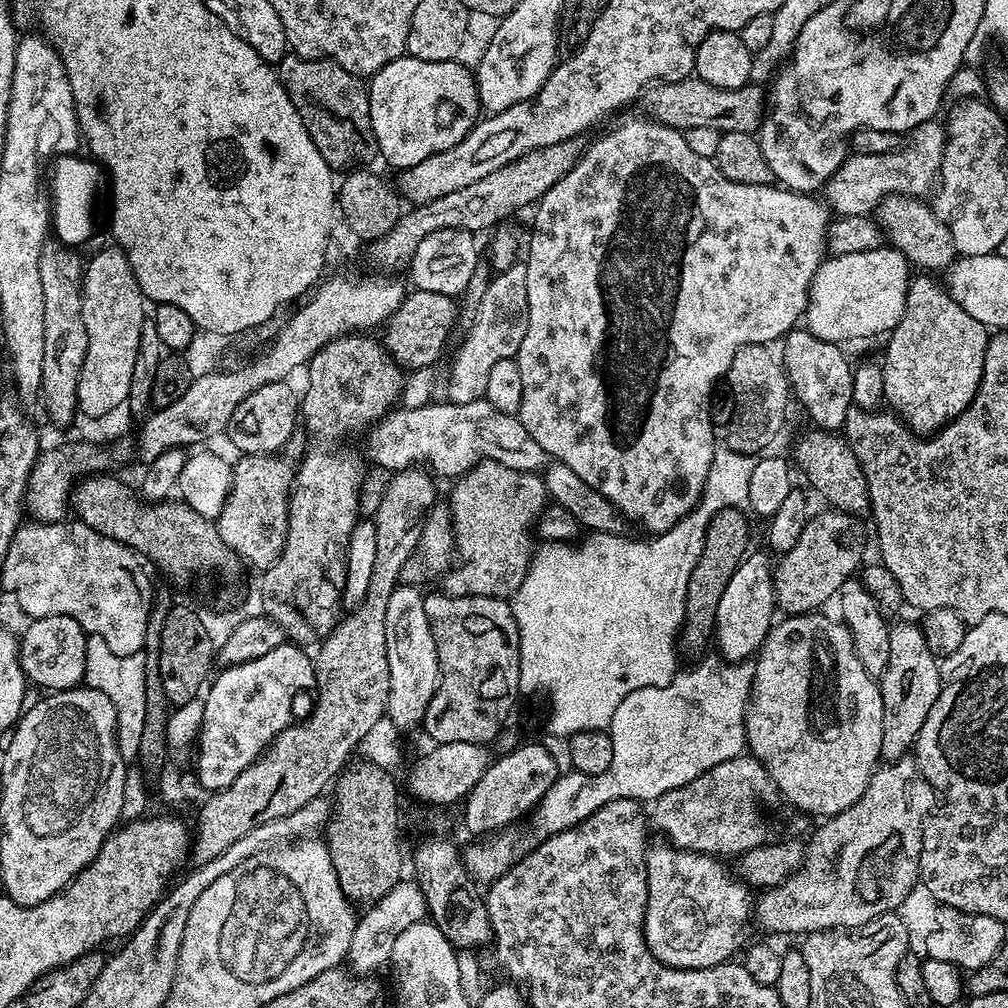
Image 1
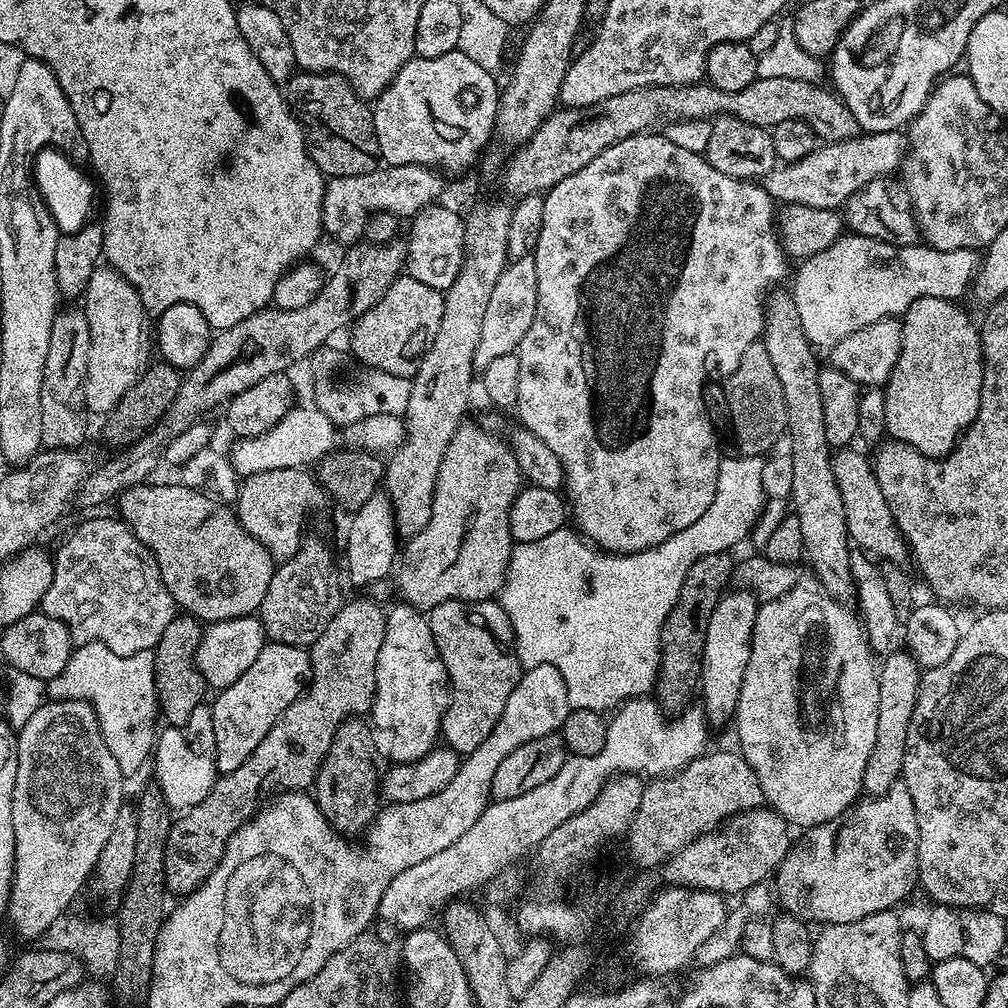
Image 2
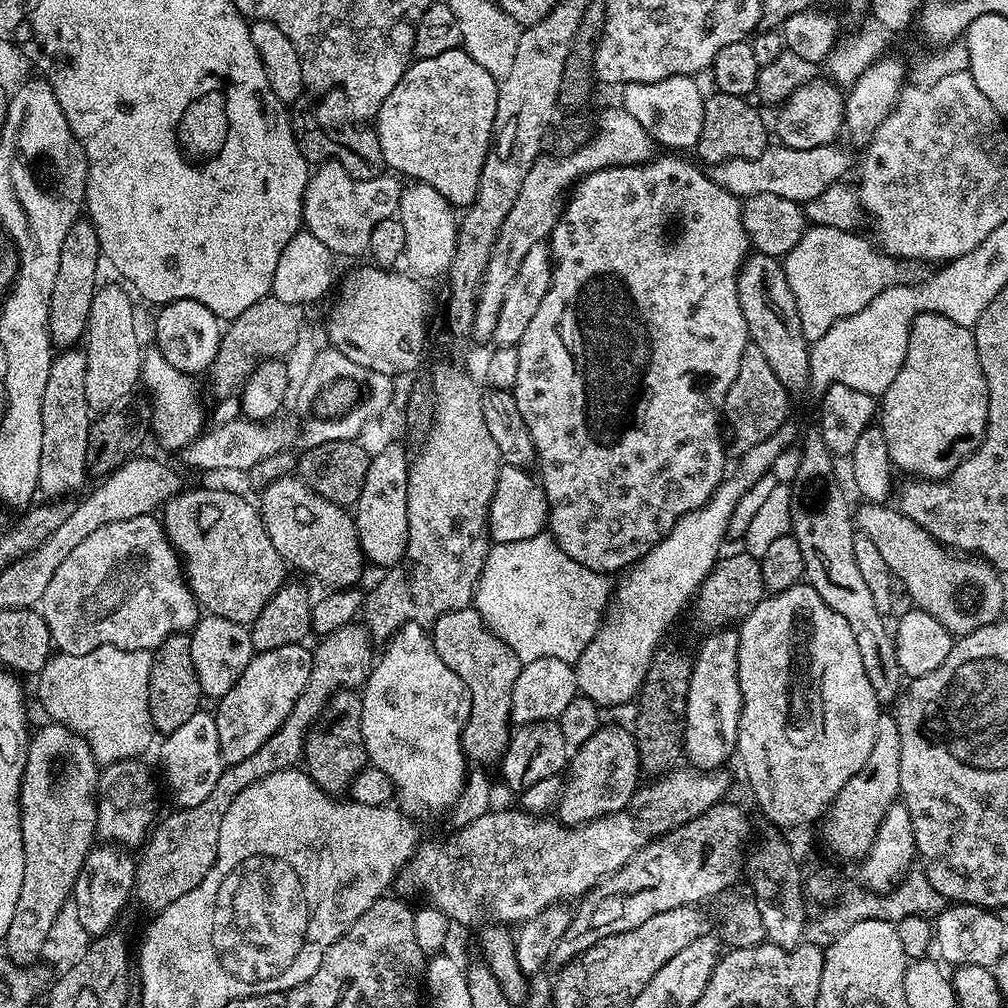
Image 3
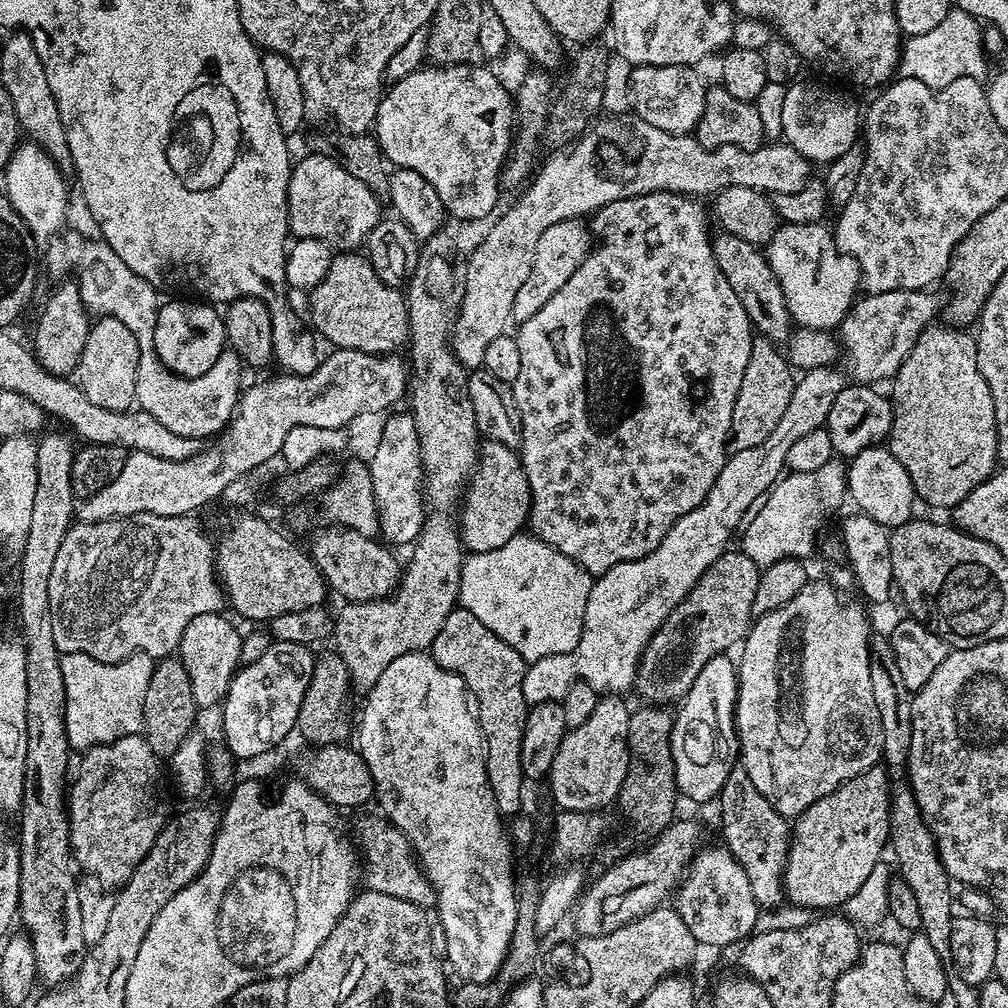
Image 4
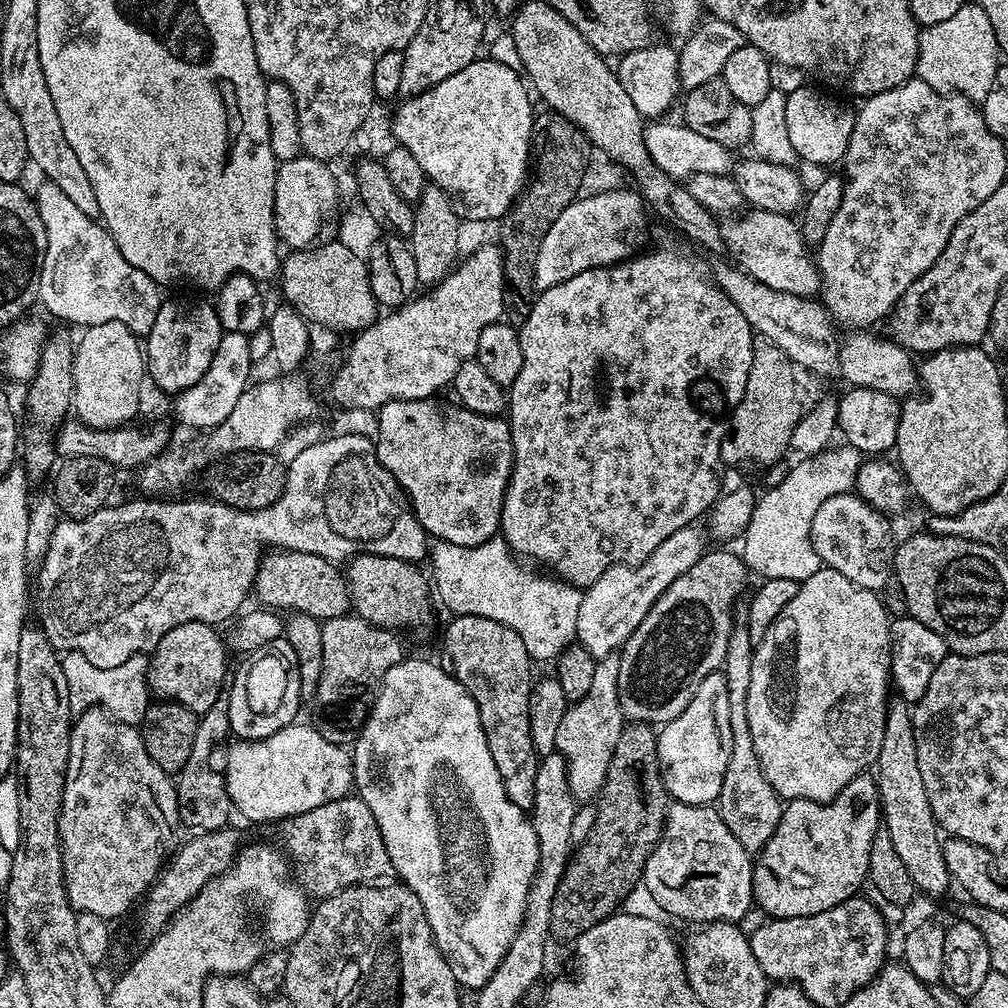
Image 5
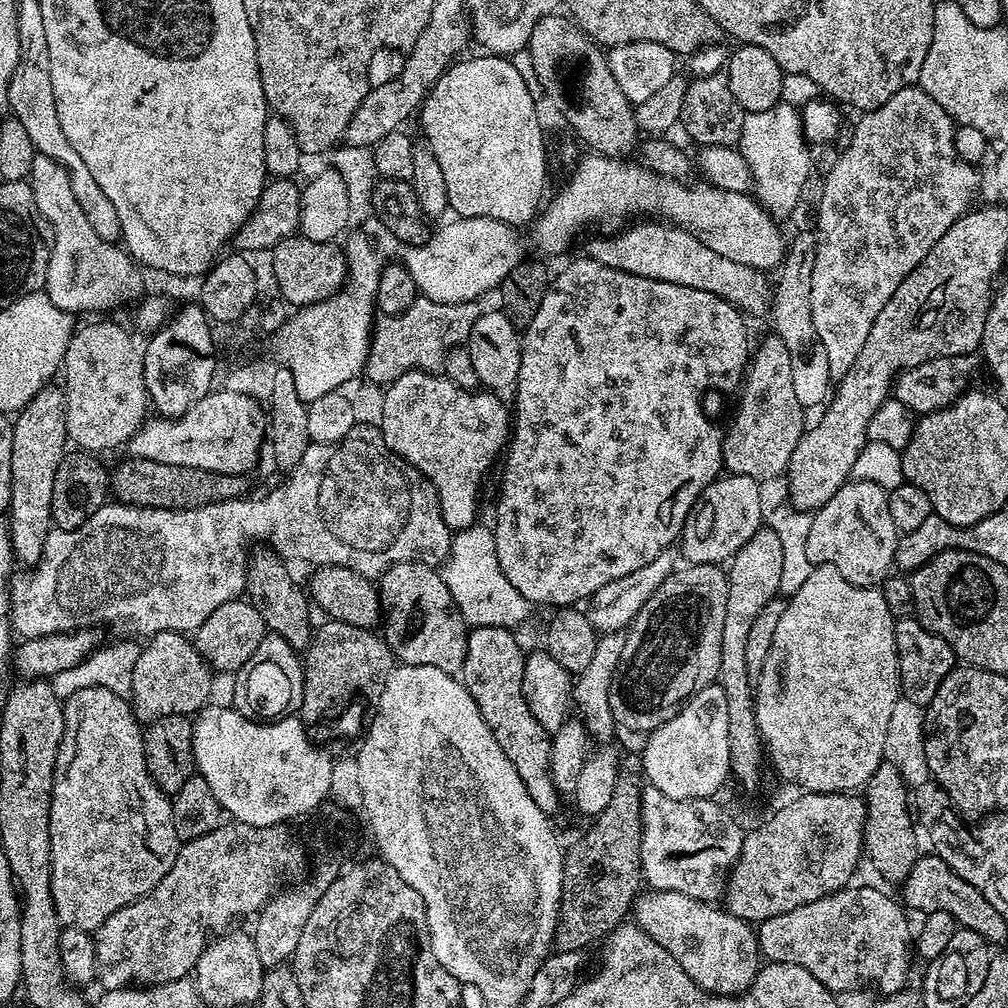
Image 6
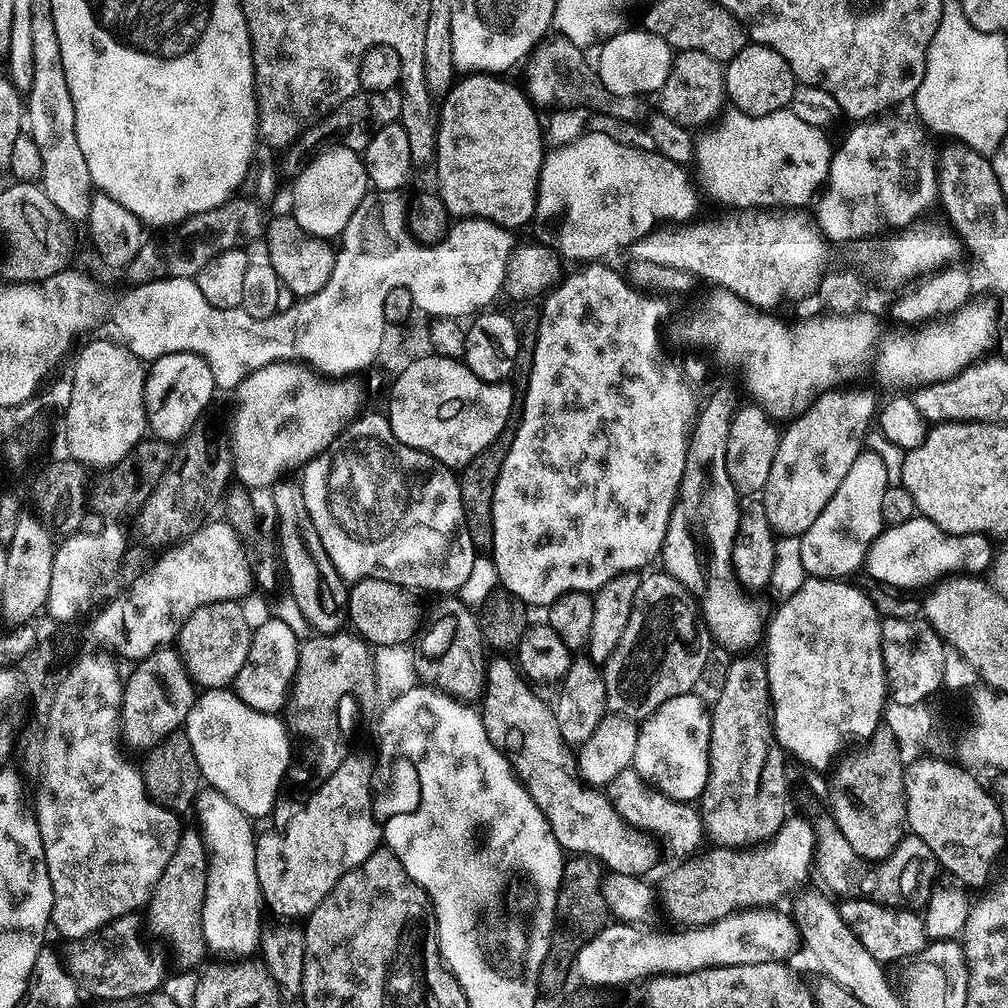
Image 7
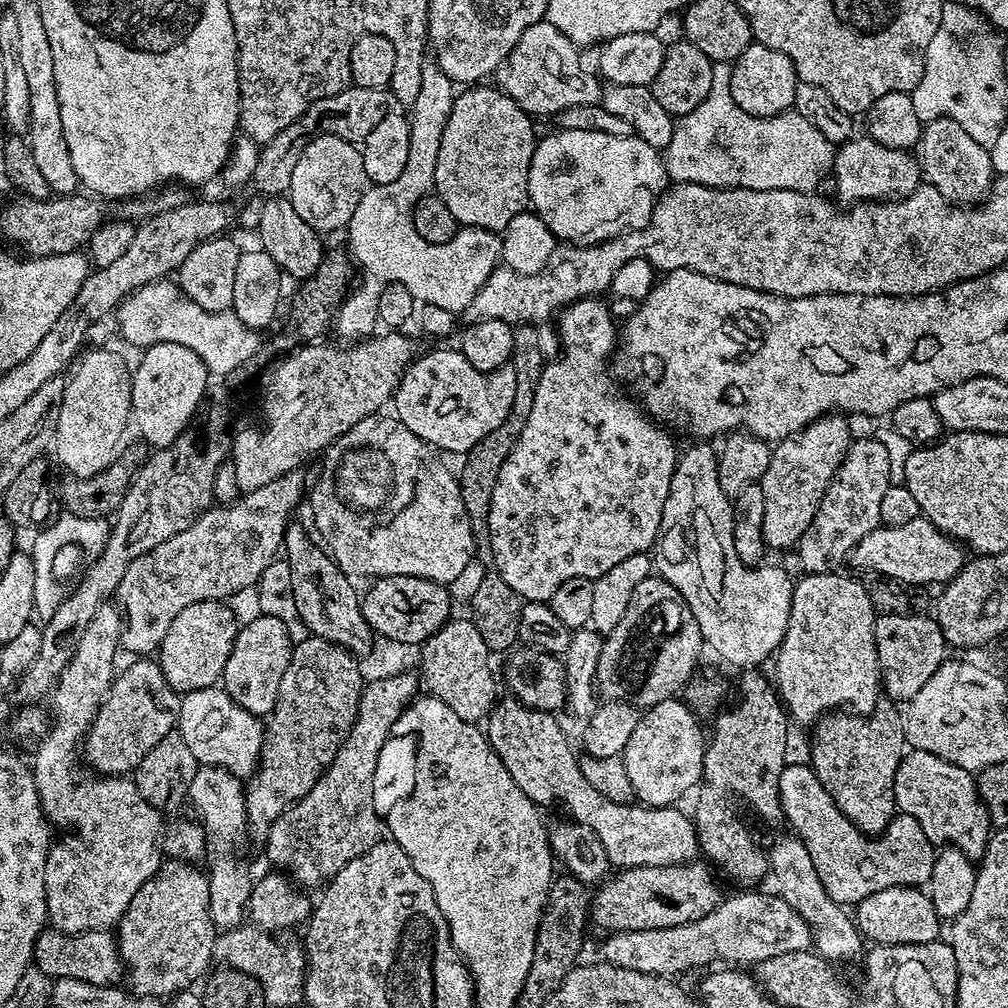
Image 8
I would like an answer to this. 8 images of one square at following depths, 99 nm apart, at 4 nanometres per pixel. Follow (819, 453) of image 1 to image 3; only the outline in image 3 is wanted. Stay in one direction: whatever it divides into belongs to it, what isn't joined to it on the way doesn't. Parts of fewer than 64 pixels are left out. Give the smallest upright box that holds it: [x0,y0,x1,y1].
[854,503,1004,638]

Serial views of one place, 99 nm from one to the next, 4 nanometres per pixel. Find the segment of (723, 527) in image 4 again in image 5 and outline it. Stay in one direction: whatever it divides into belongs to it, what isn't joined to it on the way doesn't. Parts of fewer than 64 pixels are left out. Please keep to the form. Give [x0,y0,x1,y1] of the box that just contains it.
[576,526,706,658]

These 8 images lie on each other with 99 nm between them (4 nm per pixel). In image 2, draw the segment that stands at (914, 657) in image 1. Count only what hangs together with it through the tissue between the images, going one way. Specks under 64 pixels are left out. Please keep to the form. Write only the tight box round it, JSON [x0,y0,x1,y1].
[862,650,922,797]

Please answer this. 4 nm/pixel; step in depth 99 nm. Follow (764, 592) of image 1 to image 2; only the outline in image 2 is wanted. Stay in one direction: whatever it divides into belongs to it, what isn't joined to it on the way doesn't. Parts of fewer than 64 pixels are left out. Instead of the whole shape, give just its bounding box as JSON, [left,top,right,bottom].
[698,590,758,725]

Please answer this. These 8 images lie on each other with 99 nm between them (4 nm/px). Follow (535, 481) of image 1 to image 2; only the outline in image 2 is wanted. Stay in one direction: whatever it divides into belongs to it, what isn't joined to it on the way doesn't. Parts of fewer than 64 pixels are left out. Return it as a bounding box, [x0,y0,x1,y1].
[395,422,522,614]

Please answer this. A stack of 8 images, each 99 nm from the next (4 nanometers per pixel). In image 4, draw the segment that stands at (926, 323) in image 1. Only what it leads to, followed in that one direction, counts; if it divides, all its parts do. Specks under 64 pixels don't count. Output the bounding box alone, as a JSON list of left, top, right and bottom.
[886,326,998,510]

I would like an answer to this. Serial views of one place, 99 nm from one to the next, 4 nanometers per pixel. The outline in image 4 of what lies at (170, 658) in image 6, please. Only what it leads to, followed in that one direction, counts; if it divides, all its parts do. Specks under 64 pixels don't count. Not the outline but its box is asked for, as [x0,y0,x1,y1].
[178,612,242,709]

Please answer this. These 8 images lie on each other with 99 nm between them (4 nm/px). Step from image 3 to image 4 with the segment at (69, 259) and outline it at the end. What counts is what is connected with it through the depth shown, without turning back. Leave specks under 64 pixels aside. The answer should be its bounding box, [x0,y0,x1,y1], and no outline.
[30,278,92,378]

